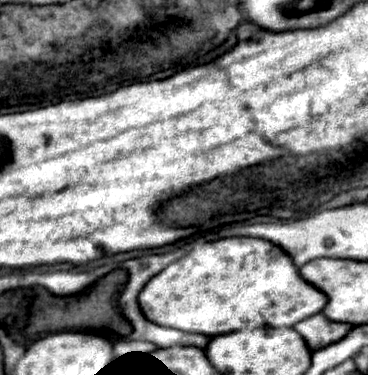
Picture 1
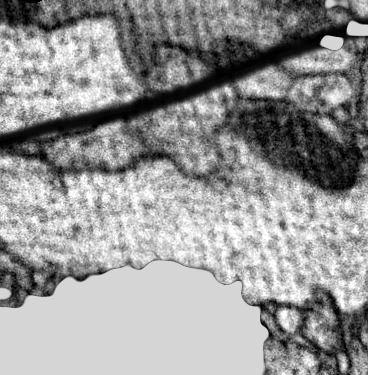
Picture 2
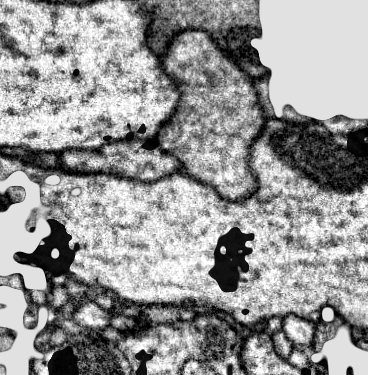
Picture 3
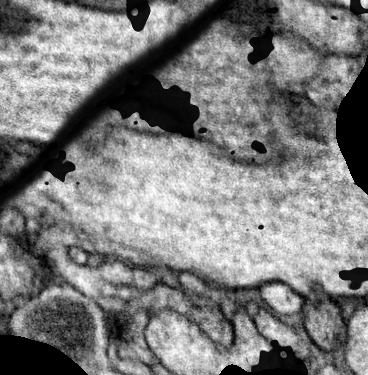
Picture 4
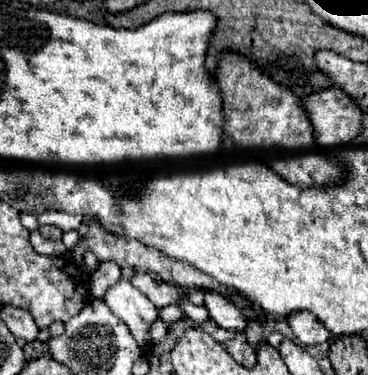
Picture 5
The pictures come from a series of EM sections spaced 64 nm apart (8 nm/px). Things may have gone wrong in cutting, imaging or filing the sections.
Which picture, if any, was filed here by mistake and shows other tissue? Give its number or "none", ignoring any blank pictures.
1

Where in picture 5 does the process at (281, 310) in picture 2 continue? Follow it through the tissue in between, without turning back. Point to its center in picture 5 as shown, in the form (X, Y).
(310, 332)

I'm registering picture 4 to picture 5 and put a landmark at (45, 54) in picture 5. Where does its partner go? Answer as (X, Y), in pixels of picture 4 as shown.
(35, 37)

